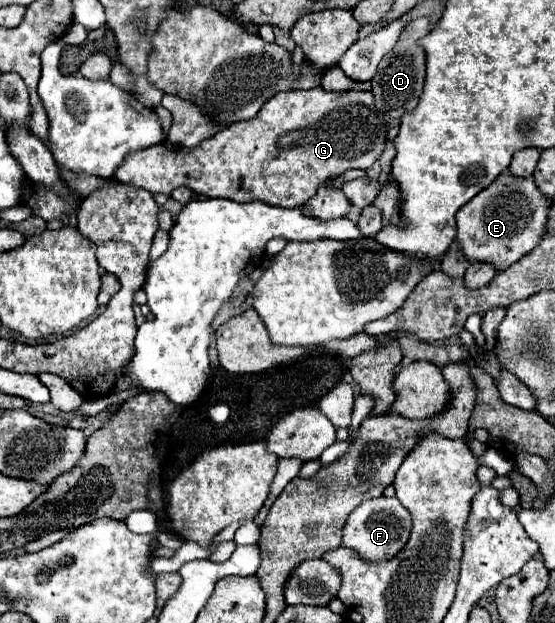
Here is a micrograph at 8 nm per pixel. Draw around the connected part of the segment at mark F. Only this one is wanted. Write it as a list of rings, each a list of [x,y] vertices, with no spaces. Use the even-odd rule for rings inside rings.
[[[378,497],[372,501],[364,501],[360,507],[352,511],[352,515],[344,525],[342,545],[358,551],[358,555],[362,555],[362,559],[368,559],[368,561],[390,559],[402,549],[402,545],[406,545],[410,537],[410,527],[412,527],[410,513],[402,507],[402,503],[396,497],[392,499]]]

